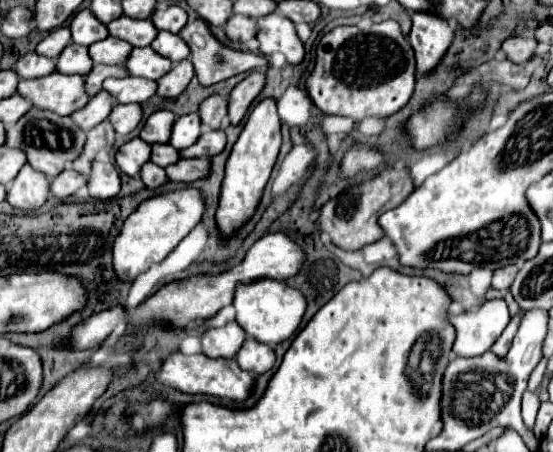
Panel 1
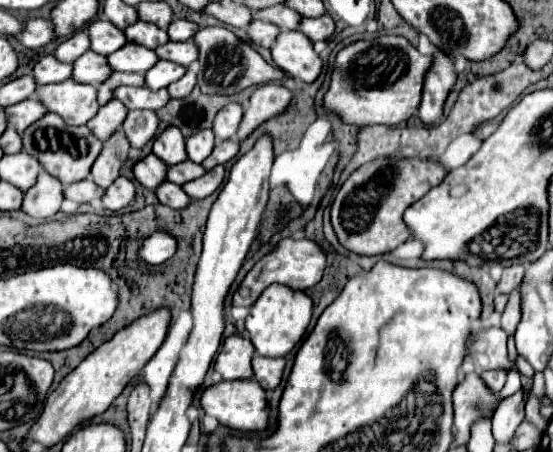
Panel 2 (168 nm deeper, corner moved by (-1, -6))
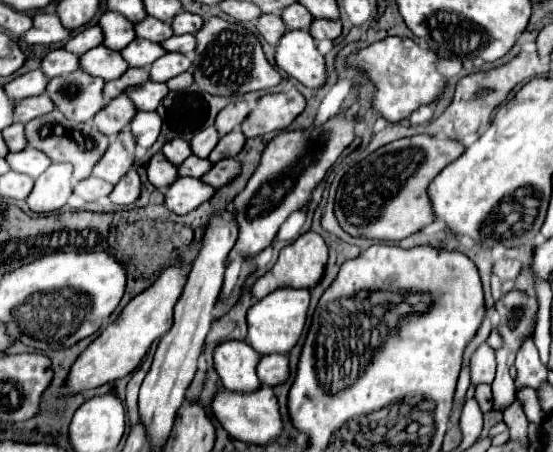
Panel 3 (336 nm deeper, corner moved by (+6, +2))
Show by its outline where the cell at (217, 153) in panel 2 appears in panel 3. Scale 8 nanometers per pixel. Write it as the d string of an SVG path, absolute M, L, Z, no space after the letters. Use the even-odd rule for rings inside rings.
M235 128L233 132L229 132L229 136L223 136L223 138L219 140L217 148L213 148L213 152L209 154L209 160L219 162L219 160L223 160L223 158L235 158L235 156L243 150L245 140L247 140L247 138L243 136L243 132L241 132L239 128Z

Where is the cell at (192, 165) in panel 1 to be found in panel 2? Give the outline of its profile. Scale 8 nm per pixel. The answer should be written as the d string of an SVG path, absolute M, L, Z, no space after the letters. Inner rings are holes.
M216 166L212 170L208 170L204 176L190 180L186 184L182 184L182 190L190 196L190 198L206 198L210 196L224 180L224 166Z

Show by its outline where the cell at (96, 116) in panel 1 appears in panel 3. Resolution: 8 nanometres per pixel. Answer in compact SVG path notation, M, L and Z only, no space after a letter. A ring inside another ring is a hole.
M121 94L115 100L111 100L101 112L97 112L91 124L105 136L117 136L125 126L129 126L135 114L137 114L135 104L125 94Z

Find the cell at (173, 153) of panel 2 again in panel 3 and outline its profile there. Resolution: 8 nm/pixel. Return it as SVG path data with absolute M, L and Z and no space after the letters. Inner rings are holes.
M171 140L171 142L167 142L163 148L161 148L161 152L165 154L165 158L169 160L169 162L173 162L173 164L181 164L181 160L185 160L185 158L189 158L193 152L191 152L191 146L189 146L189 142L185 142L185 140Z

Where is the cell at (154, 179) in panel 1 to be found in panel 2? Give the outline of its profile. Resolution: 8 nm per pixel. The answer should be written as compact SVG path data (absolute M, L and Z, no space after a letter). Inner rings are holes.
M168 180L162 182L160 188L156 188L156 196L158 196L160 204L166 204L166 206L176 208L176 210L188 206L188 202L192 200L180 186L176 186L176 184L168 182Z

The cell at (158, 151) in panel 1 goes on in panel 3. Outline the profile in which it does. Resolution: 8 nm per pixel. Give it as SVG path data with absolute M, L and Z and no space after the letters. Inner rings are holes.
M189 156L181 166L179 166L179 176L191 176L191 178L201 178L213 168L211 160L203 160L199 156Z

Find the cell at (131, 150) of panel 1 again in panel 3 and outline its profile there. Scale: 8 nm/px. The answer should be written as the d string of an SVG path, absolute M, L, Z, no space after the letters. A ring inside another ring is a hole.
M157 152L149 164L147 164L147 176L149 176L149 182L155 186L155 188L169 188L177 178L177 166L171 164L161 152Z

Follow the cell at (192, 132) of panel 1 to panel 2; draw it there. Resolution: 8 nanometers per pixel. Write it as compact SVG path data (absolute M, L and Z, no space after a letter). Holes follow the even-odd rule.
M200 130L186 138L186 154L188 160L200 164L214 148L214 132L212 130Z

